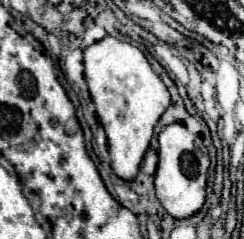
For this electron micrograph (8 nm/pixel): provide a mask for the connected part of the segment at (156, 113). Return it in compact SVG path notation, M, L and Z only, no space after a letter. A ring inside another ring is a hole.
M106 36L84 48L84 78L108 138L112 170L124 180L134 180L144 152L150 146L154 126L170 106L170 92L142 50L114 36Z

